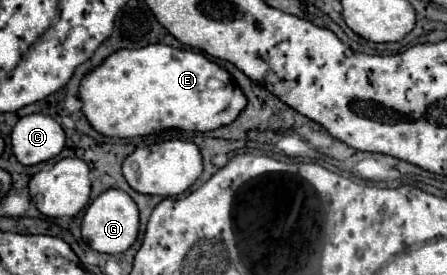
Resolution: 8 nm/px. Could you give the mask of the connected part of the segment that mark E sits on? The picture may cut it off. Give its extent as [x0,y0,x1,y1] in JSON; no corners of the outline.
[78,44,246,138]

